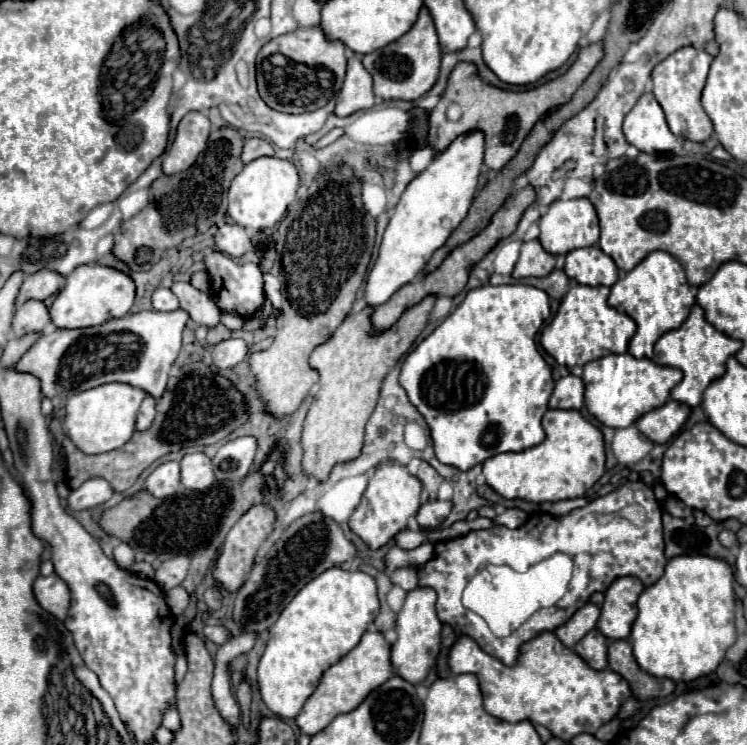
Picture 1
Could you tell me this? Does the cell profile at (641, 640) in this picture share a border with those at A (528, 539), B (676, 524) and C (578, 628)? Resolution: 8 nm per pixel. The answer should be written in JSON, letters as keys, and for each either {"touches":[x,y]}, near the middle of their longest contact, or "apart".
{"A":{"touches":[658,577]},"B":{"touches":[706,556]},"C":"apart"}

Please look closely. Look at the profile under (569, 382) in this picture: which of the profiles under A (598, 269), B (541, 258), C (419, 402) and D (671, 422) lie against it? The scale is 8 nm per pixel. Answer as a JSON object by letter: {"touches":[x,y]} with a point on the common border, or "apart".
{"A":"apart","B":"apart","C":{"touches":[550,394]},"D":"apart"}

